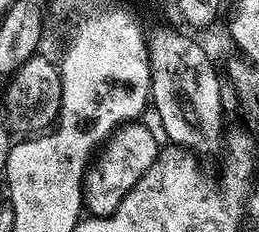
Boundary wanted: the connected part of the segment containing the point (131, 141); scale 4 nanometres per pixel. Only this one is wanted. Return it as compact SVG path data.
M133 122L117 128L105 150L106 154L101 158L99 155L84 178L84 208L93 216L114 214L129 190L144 177L150 166L154 166L162 148L154 142L146 126L141 122Z

